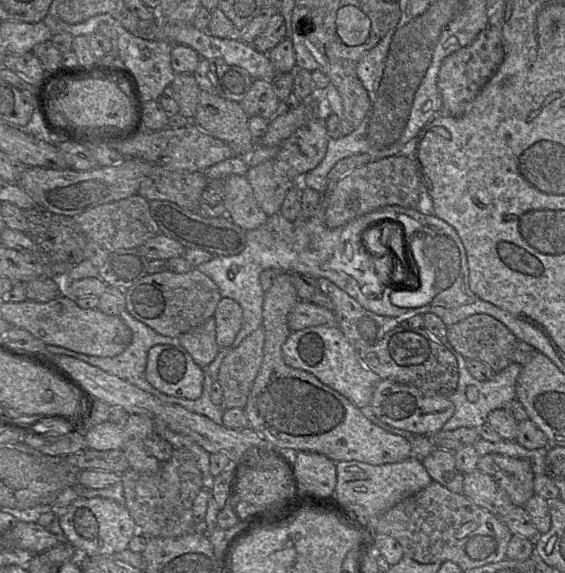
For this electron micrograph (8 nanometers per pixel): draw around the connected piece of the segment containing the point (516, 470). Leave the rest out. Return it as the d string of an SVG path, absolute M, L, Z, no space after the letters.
M491 453L479 458L477 470L491 476L515 506L524 506L535 495L535 474L523 459Z

